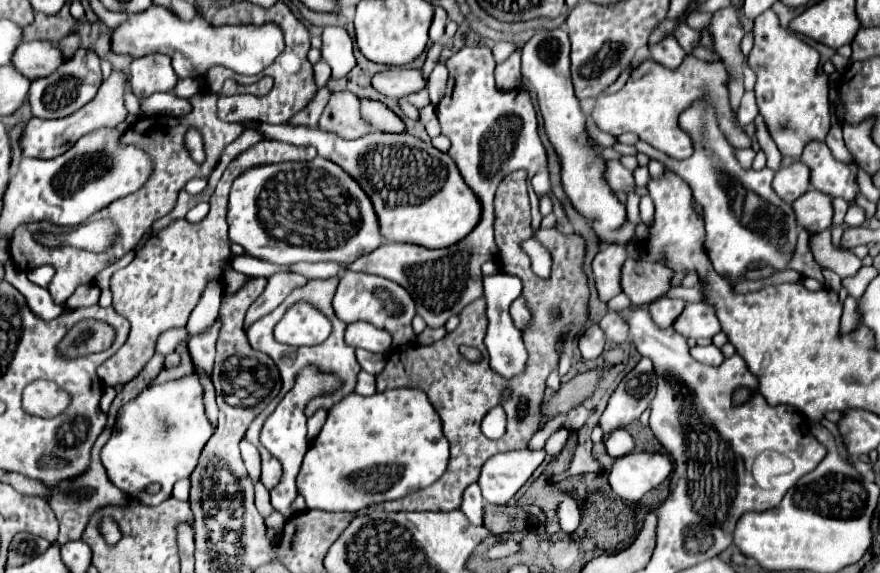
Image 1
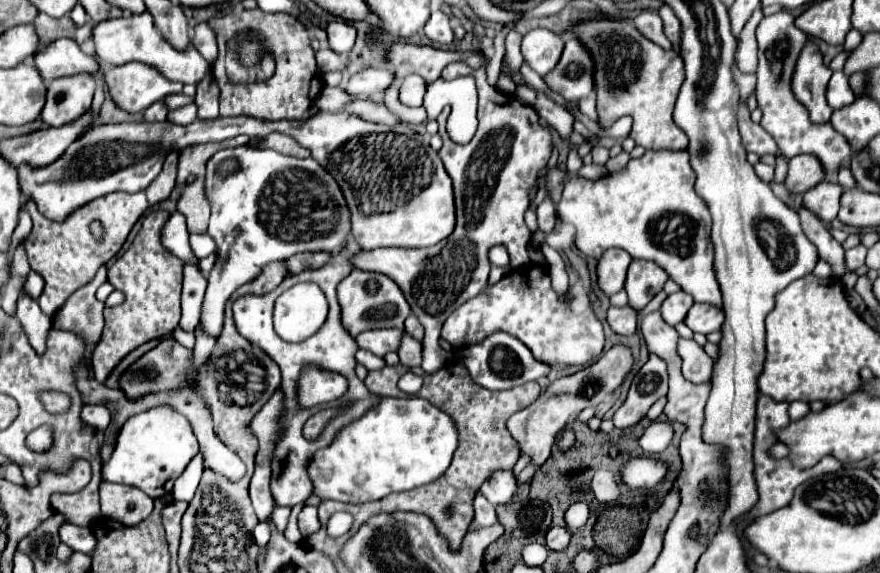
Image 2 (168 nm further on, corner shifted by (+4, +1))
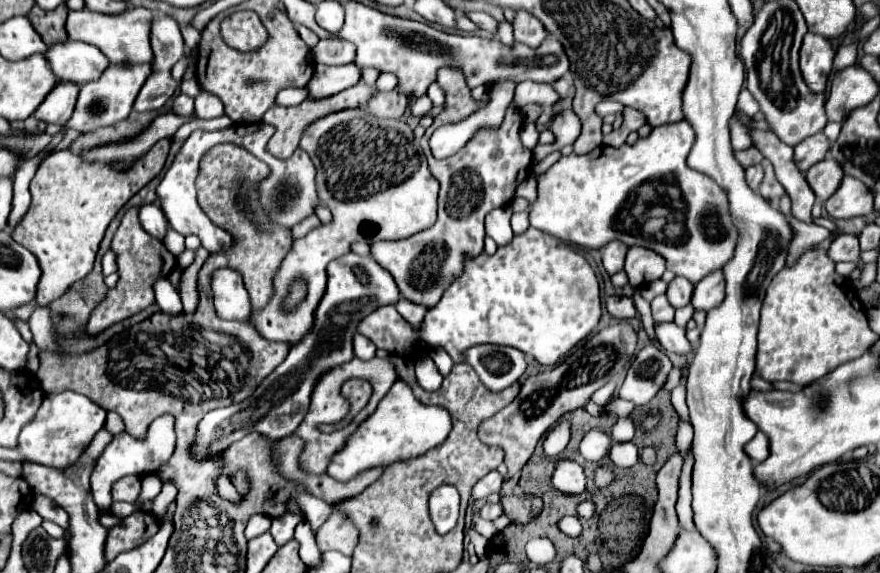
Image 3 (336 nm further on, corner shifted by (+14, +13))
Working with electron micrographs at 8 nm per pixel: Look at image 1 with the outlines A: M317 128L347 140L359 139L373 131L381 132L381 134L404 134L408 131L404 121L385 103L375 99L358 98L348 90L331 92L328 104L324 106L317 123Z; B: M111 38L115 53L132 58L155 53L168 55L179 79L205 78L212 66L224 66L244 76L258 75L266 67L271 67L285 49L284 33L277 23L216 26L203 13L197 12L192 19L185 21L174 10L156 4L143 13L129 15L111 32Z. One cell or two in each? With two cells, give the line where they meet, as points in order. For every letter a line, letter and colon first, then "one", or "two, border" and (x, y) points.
A: two, border (359, 98), (358, 110), (360, 117), (371, 131)
B: one

